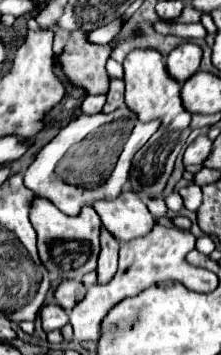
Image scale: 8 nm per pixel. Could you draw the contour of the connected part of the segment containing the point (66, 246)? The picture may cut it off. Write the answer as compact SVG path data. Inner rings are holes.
M35 195L33 201L31 201L29 217L31 217L31 225L37 231L39 257L53 277L81 279L87 271L93 271L97 267L101 219L91 205L85 205L79 215L69 217L69 215L61 213L53 203L49 203L49 199ZM55 243L61 243L61 251L53 251Z

